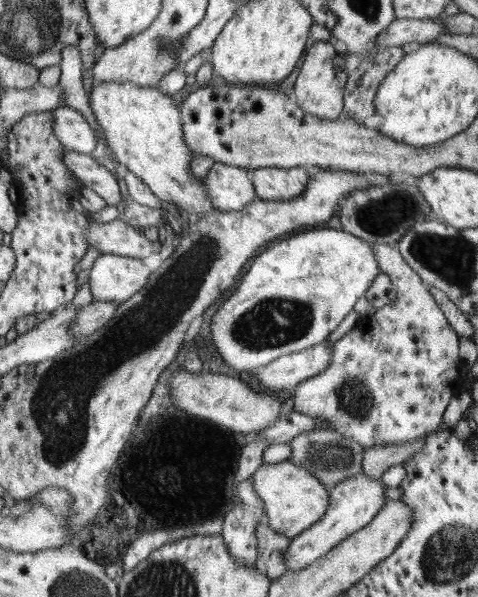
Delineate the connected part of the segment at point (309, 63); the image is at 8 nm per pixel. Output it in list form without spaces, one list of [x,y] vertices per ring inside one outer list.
[[[317,40],[307,49],[302,70],[295,82],[293,96],[301,109],[326,120],[334,120],[343,116],[344,89],[348,80],[346,58],[347,56],[338,53],[333,44],[327,40]]]

